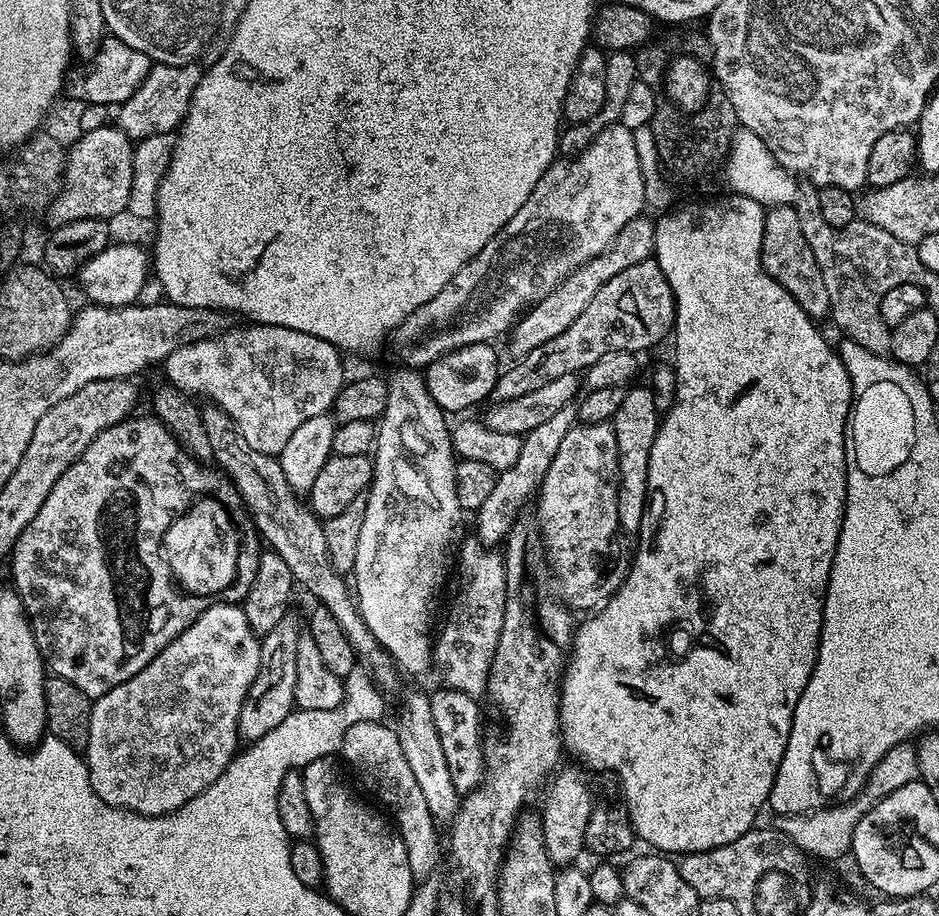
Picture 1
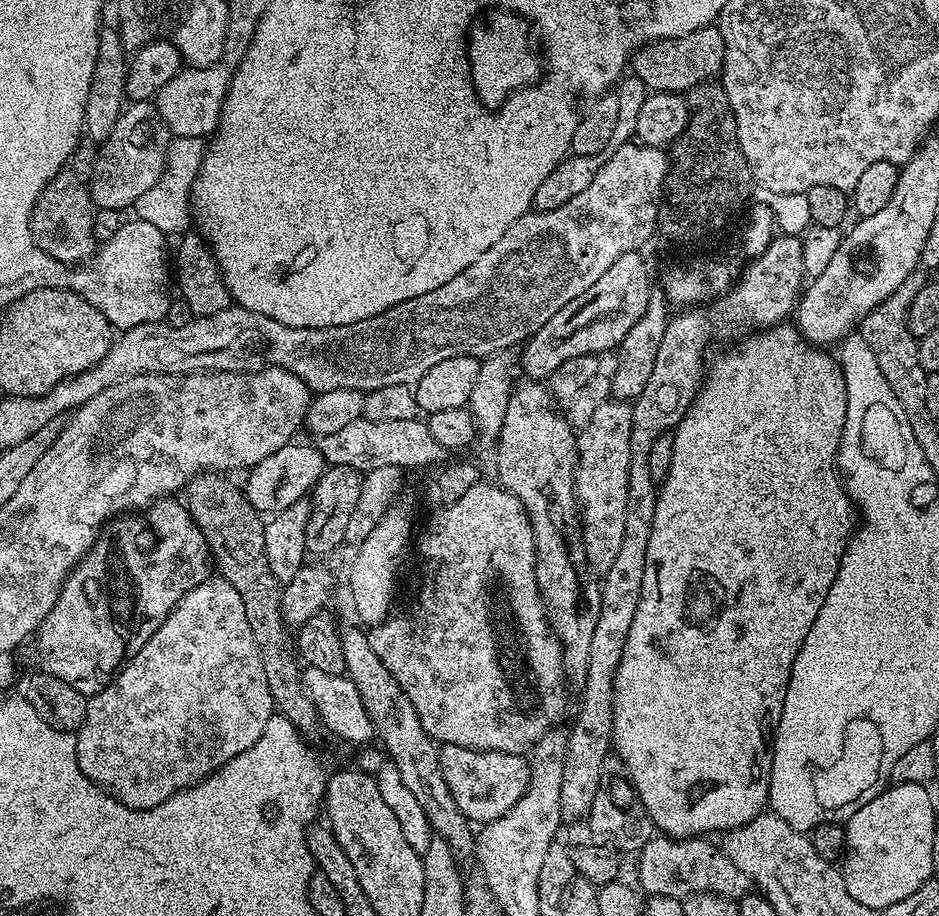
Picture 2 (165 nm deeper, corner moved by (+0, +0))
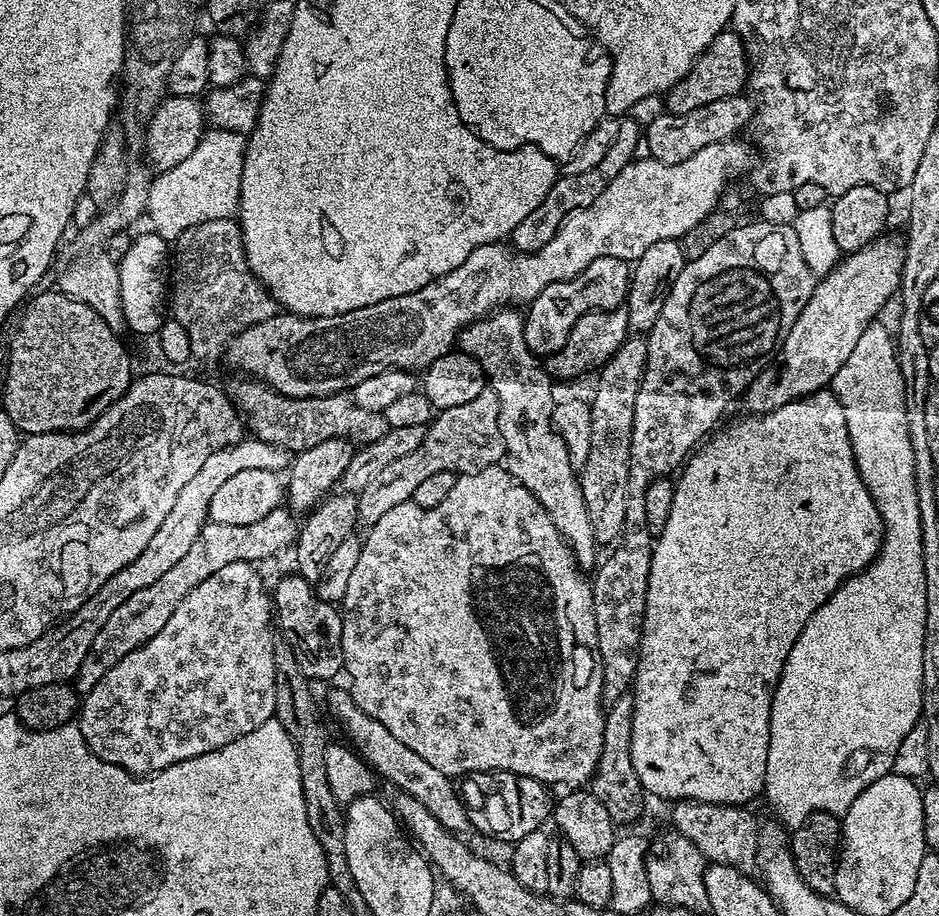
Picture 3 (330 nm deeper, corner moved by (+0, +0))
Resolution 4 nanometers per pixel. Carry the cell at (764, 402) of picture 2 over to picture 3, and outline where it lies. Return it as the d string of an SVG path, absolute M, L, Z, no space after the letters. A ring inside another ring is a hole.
M832 391L811 392L801 400L778 406L778 410L773 412L745 417L729 428L713 431L688 457L679 473L680 480L675 481L666 528L655 537L652 546L640 657L636 679L630 688L634 698L630 758L634 758L634 774L638 774L638 782L642 782L645 793L667 802L697 800L707 804L748 806L756 795L759 797L763 793L766 754L770 750L770 706L774 702L774 690L786 658L814 610L829 600L834 590L838 590L849 576L868 567L876 559L884 541L884 523L878 514L878 506L874 506L874 498L870 498L870 490L866 490L866 482L862 482L858 474L850 434L846 430L846 414L842 410L842 402L838 402Z

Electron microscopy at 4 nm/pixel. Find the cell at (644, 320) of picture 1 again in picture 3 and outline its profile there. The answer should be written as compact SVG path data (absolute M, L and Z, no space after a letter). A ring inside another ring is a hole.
M607 256L594 258L594 262L574 278L546 286L546 290L542 290L523 313L526 346L537 358L562 350L566 338L570 338L570 330L574 330L574 322L578 322L582 314L601 308L619 308L627 301L629 279L629 261Z

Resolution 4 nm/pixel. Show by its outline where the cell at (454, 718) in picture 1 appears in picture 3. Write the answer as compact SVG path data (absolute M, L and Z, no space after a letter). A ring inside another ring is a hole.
M471 772L459 781L458 791L469 825L488 836L497 836L500 840L508 840L507 842L515 842L526 838L526 834L541 831L545 827L544 819L547 816L549 819L554 812L554 796L548 793L551 792L549 785L513 772Z

